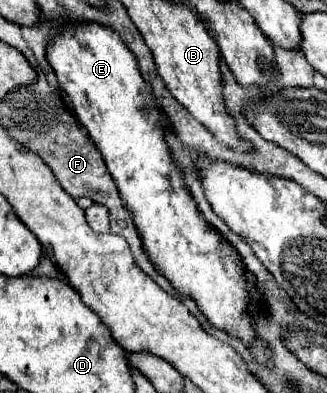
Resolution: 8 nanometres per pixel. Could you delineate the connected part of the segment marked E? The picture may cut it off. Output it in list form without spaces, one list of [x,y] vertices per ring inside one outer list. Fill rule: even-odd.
[[[67,20],[67,24],[59,28],[57,36],[49,40],[45,56],[57,76],[57,82],[61,82],[59,88],[73,100],[75,114],[79,116],[83,128],[87,130],[87,134],[93,138],[99,152],[103,154],[103,160],[121,192],[121,198],[125,200],[127,208],[131,210],[135,218],[135,226],[143,238],[143,246],[149,258],[159,268],[159,272],[181,294],[191,296],[201,308],[201,312],[209,318],[209,322],[213,322],[213,326],[239,336],[241,340],[249,344],[249,348],[253,350],[259,362],[263,364],[269,362],[269,350],[257,342],[255,328],[249,322],[251,320],[249,316],[251,294],[247,290],[249,284],[247,284],[245,270],[237,262],[233,248],[221,242],[221,236],[217,234],[217,230],[201,216],[201,212],[197,210],[197,204],[185,190],[181,172],[177,164],[171,160],[169,150],[165,146],[165,138],[163,138],[163,130],[159,122],[161,114],[157,110],[151,110],[149,114],[143,112],[143,106],[149,106],[153,102],[153,96],[151,96],[153,92],[149,84],[141,78],[139,64],[135,56],[131,54],[131,50],[127,50],[119,34],[115,30],[109,30],[107,26],[101,26],[95,22],[71,24]]]

